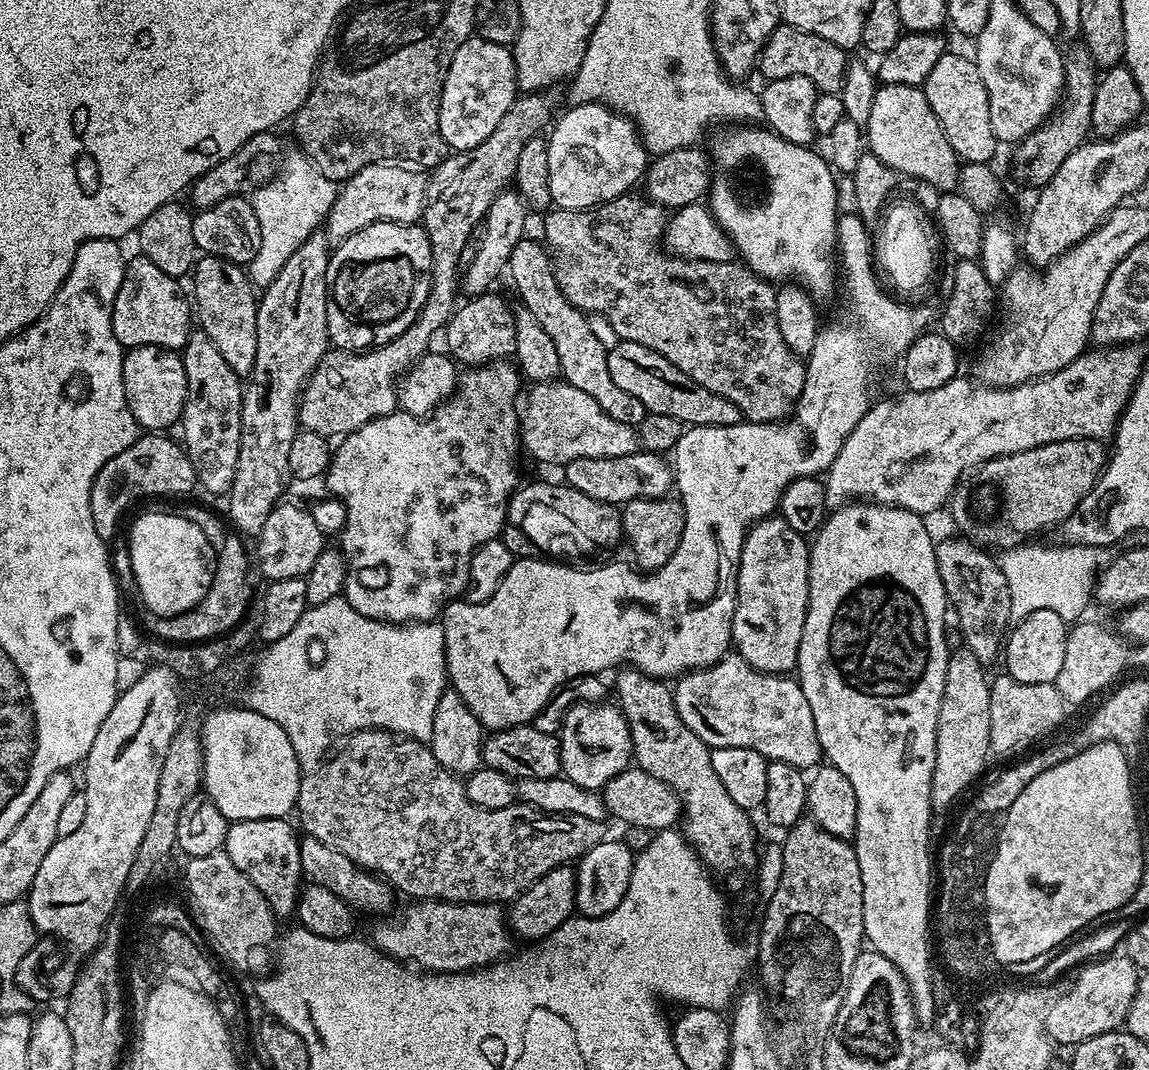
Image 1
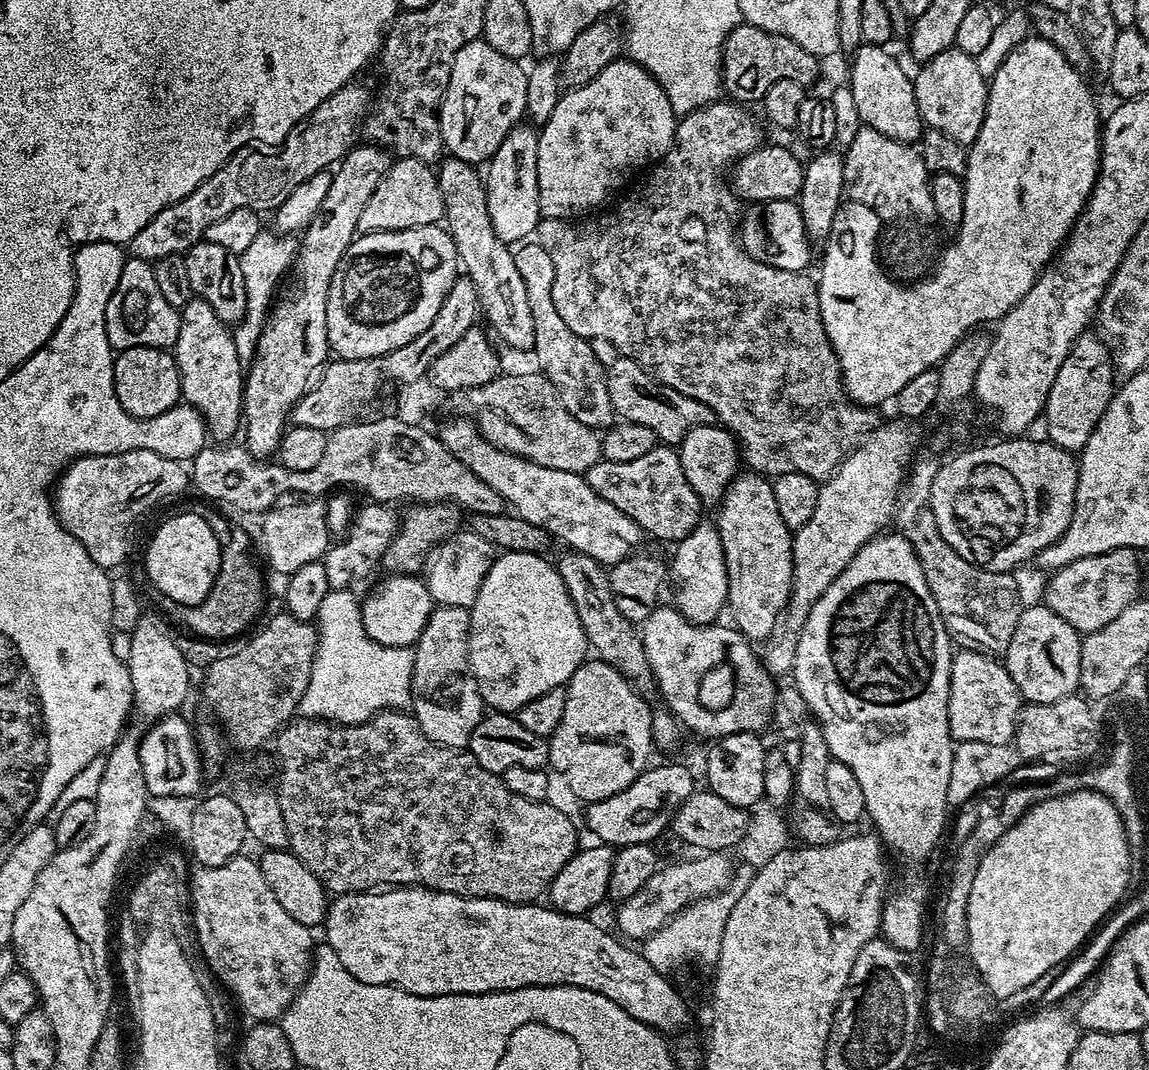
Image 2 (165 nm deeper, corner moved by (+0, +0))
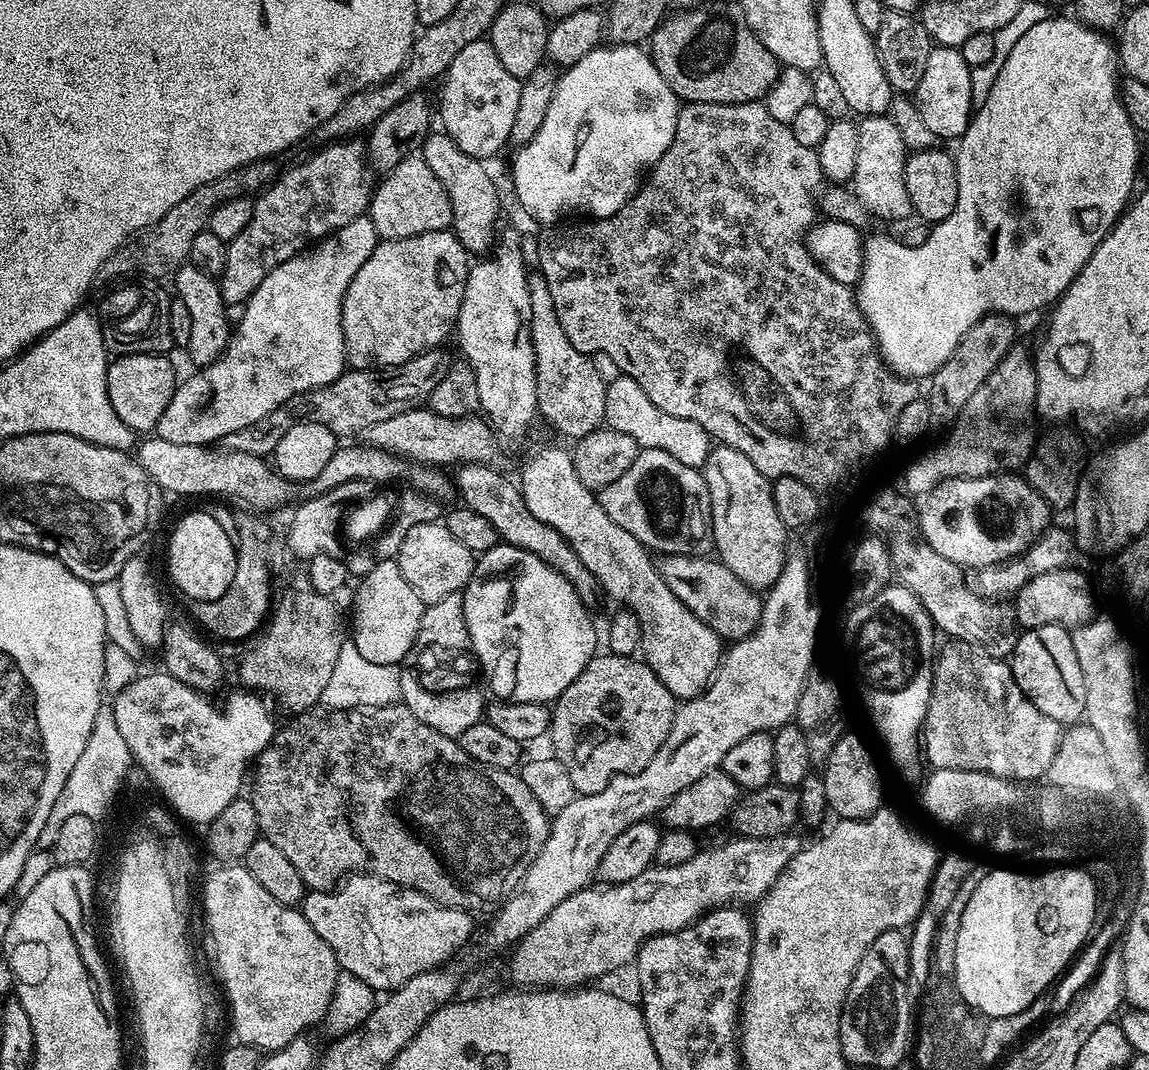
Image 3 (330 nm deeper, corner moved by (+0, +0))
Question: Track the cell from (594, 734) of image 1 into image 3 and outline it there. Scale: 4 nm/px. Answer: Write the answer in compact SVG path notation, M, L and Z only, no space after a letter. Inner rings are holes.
M593 655L590 663L551 705L551 751L566 766L577 794L598 794L616 776L641 772L658 754L676 717L678 701L654 670L636 656Z

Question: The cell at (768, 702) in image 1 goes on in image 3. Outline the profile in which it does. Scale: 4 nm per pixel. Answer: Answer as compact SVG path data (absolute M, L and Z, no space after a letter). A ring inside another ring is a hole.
M567 447L538 449L525 462L524 469L521 470L520 476L518 475L518 483L526 510L530 510L530 514L534 514L538 522L553 527L566 540L574 554L578 554L578 558L582 560L582 566L586 566L586 570L594 574L599 591L603 595L605 592L610 599L620 603L617 605L623 606L636 616L640 627L642 659L650 666L650 670L654 670L662 686L666 686L666 690L670 690L670 694L680 702L693 700L698 693L704 691L708 686L710 670L720 665L722 655L720 637L701 620L694 618L694 614L690 614L686 606L682 606L682 602L674 598L674 594L670 594L670 586L666 586L657 565L648 558L649 549L640 544L638 538L634 538L634 534L626 534L626 530L622 530L622 526L618 526L618 522L614 522L614 518L610 518L610 514L602 510L597 493L586 487L578 478L571 451Z

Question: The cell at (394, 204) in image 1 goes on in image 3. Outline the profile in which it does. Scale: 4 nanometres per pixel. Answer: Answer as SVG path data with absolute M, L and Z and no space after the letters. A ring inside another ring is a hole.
M409 154L394 166L392 172L375 185L368 215L374 222L374 230L381 241L414 238L427 232L447 232L452 227L452 207L446 186L438 182L434 170L426 166L423 154Z

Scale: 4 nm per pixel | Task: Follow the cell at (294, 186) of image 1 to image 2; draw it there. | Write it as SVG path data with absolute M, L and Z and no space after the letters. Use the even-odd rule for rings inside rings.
M261 230L258 238L248 249L242 250L240 265L242 266L242 278L246 285L246 314L239 324L235 325L232 337L238 350L238 358L241 365L251 365L256 347L260 341L260 335L264 329L264 322L268 318L270 307L277 295L276 287L284 276L284 271L291 269L298 247L297 241L288 234L277 234L275 231ZM273 232L273 233L272 233ZM276 235L276 236L275 236ZM273 295L273 296L272 296Z

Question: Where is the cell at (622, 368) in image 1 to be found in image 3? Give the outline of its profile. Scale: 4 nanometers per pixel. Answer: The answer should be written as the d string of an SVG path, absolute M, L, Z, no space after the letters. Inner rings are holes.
M621 374L618 378L607 381L606 410L604 424L613 428L618 434L626 434L634 438L641 449L653 448L670 454L670 458L678 458L682 466L703 469L710 451L710 437L698 422L690 418L674 418L674 414L666 414L666 410L658 410L650 398L646 398L646 390L634 382L634 378Z

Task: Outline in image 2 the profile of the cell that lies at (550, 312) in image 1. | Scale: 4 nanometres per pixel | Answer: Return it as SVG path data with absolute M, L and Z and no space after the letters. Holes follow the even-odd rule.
M524 242L515 249L518 274L522 274L522 283L526 285L526 299L530 302L530 315L534 318L534 346L532 352L536 356L535 367L543 372L560 396L562 406L578 422L593 430L607 430L617 423L618 417L610 402L608 389L608 373L598 362L591 343L584 340L558 314L558 306L554 306L554 261L539 242Z

